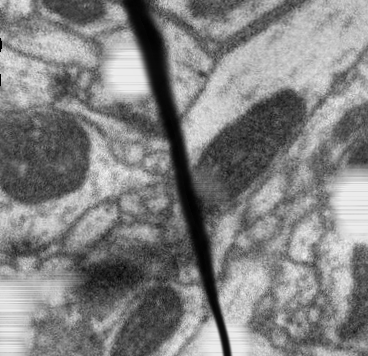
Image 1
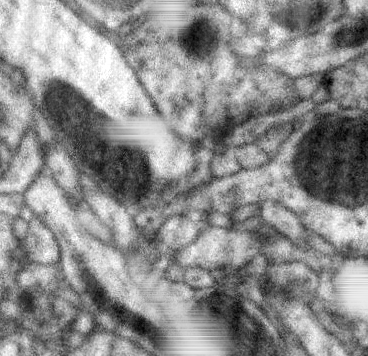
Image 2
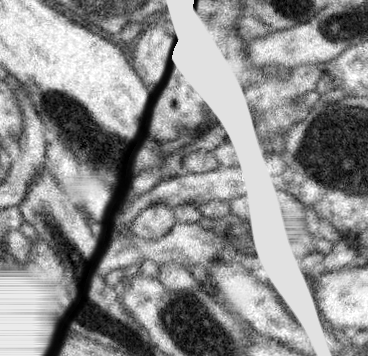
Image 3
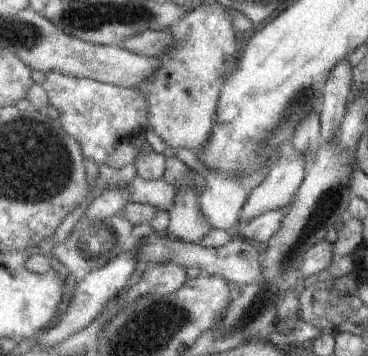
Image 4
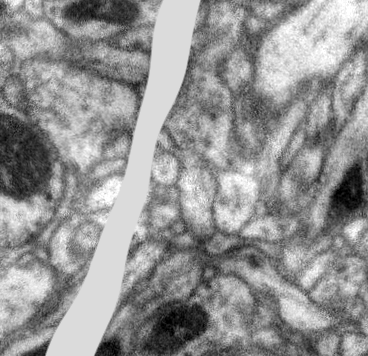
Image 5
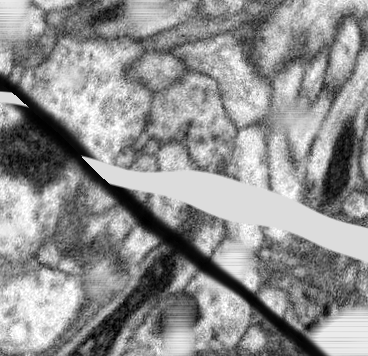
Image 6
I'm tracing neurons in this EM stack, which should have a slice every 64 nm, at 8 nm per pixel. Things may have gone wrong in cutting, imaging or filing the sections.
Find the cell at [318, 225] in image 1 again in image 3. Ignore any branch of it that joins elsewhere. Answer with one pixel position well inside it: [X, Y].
[45, 268]

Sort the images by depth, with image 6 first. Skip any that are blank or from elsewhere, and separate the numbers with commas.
6, 5, 4, 3, 2, 1

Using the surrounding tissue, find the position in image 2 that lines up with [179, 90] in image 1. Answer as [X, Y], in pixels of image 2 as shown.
[160, 84]

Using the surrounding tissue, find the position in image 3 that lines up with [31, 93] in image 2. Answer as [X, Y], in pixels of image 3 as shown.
[27, 105]

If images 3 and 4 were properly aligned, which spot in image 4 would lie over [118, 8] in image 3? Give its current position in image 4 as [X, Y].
[251, 1]

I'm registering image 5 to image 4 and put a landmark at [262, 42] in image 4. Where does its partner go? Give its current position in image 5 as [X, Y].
[270, 44]

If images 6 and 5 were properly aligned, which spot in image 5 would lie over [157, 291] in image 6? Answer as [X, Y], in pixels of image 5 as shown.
[164, 301]

